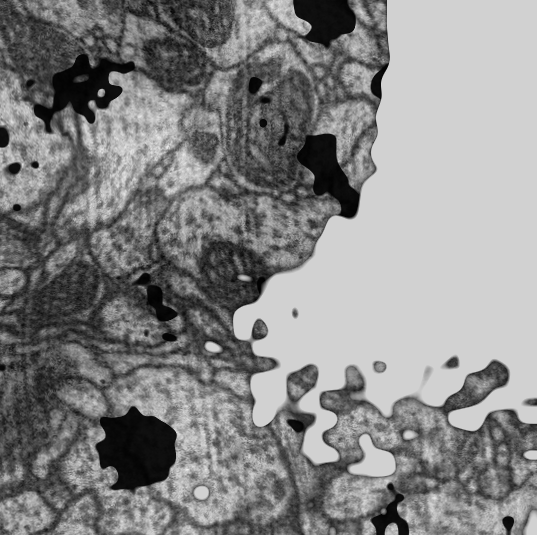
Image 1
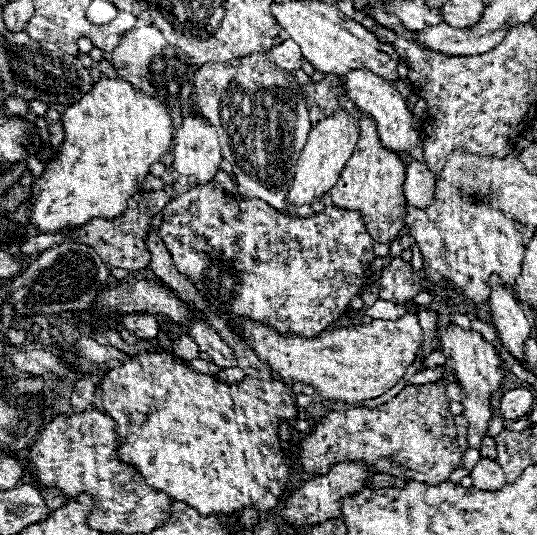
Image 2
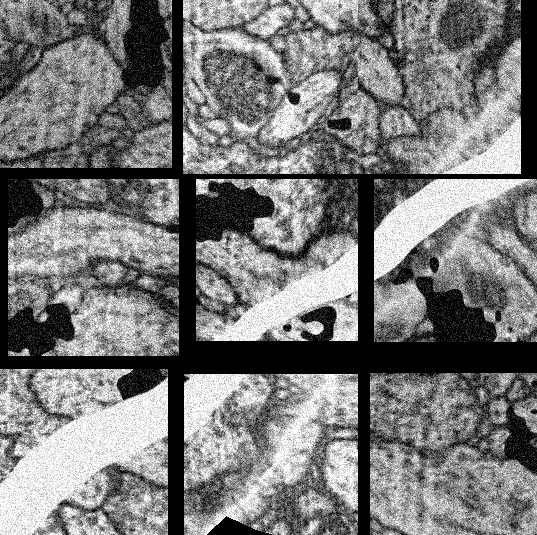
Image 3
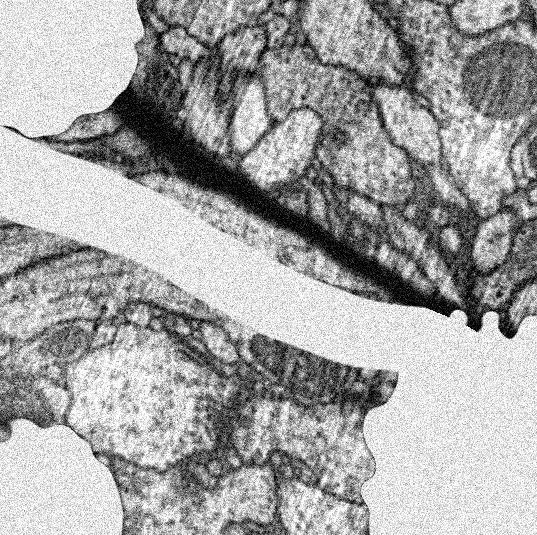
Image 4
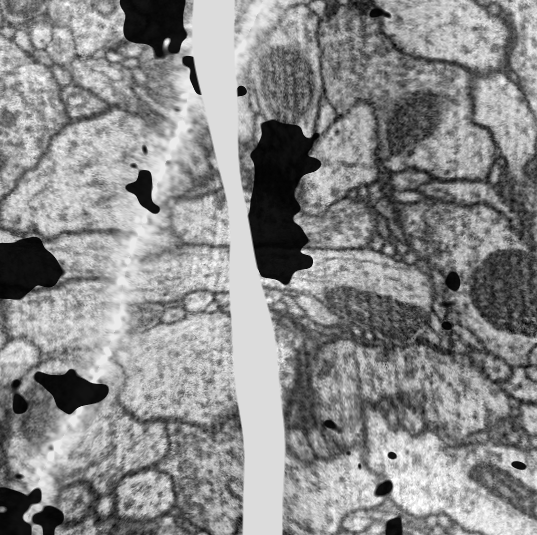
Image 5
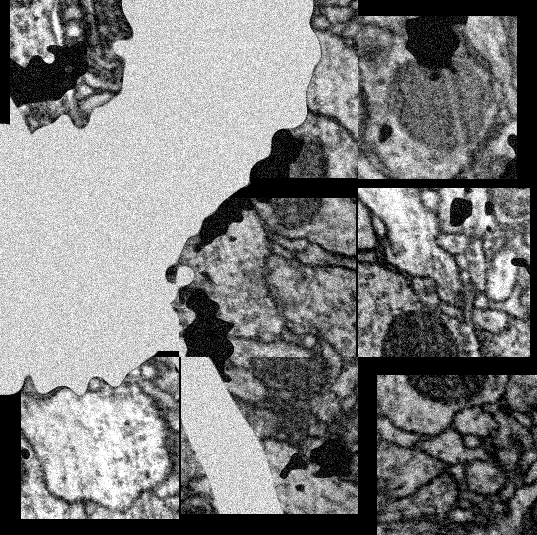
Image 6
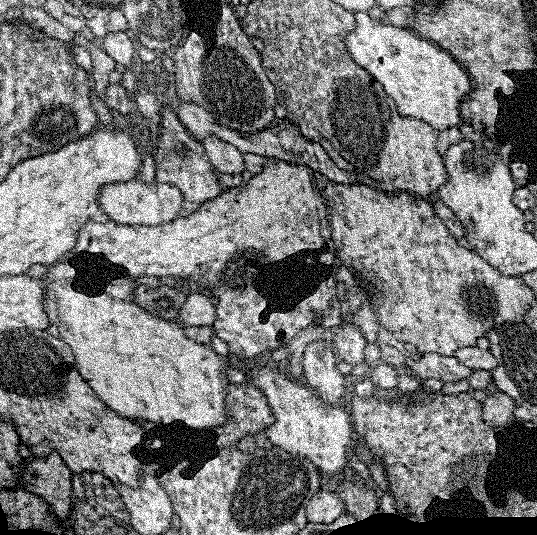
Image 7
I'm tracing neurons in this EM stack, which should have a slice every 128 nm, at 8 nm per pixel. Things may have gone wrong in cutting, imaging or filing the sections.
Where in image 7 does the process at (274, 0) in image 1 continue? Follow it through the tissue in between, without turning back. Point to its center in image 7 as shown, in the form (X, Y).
(425, 81)

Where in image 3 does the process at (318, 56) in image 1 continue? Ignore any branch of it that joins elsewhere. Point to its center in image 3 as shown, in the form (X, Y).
(275, 17)

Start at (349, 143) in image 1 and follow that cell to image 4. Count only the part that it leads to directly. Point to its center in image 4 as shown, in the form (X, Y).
(279, 160)

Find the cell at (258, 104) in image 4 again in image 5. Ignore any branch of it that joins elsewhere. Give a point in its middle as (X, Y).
(327, 116)

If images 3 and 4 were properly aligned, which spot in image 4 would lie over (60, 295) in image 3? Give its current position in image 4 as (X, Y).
(88, 338)

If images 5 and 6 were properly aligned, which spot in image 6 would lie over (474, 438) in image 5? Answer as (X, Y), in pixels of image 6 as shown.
(404, 506)

